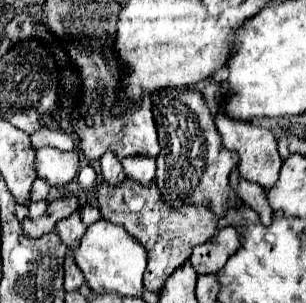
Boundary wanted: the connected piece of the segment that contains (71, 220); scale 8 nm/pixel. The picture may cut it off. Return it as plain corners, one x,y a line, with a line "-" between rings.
74,211
68,219
62,219
60,223
56,223
56,233
68,245
68,249
76,249
84,231
86,231
86,225
80,219
80,211

